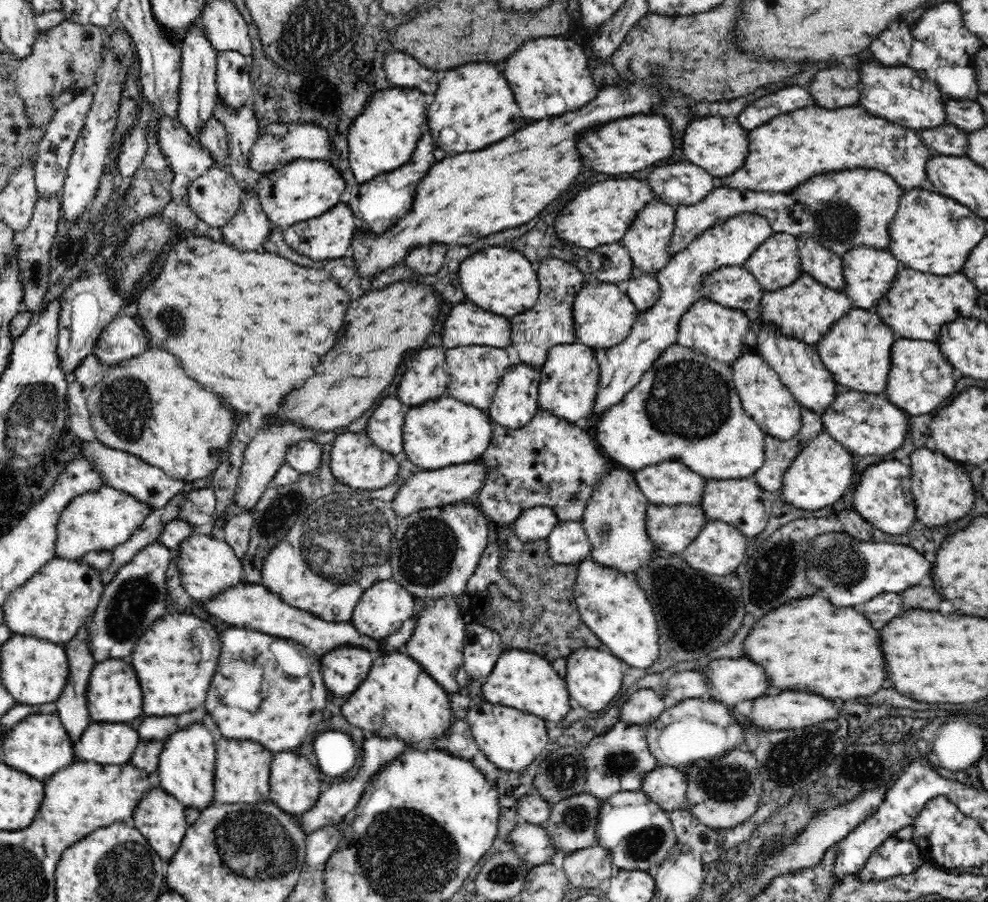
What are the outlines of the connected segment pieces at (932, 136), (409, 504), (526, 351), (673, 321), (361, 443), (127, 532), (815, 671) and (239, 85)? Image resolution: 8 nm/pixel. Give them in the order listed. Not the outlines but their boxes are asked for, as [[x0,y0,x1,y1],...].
[[919,124,967,156],[391,460,485,517],[510,257,586,368],[594,212,774,416],[330,432,400,490],[56,484,152,561],[744,596,886,698],[217,50,253,110]]

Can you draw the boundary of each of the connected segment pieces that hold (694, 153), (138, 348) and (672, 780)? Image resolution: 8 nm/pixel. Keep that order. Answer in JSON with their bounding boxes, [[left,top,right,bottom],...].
[[684,116,748,177],[91,315,150,367],[641,766,686,812]]

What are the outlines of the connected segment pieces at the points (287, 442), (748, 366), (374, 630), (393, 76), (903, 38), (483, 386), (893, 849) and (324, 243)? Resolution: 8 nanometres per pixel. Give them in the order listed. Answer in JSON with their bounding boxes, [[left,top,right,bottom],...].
[[234,426,317,510],[731,351,802,440],[351,580,415,641],[384,50,443,94],[867,16,913,65],[446,345,512,408],[856,837,923,881],[284,201,358,260]]

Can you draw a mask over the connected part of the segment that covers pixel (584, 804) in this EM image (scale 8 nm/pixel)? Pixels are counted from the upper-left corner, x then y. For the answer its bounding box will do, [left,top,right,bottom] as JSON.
[544,792,600,858]

